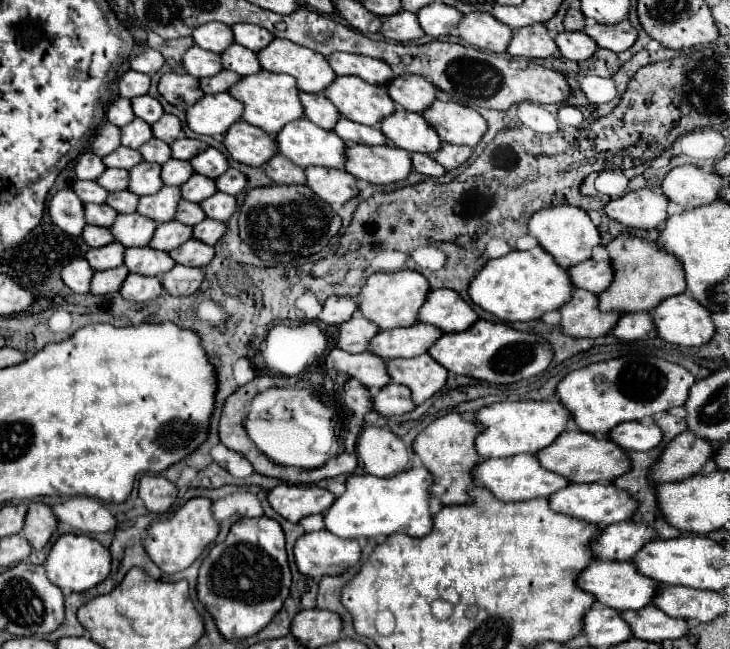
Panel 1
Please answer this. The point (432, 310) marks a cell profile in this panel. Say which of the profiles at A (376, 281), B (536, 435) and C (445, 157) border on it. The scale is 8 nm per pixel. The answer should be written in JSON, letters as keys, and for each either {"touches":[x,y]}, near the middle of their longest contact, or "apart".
{"A":{"touches":[422,306]},"B":"apart","C":"apart"}

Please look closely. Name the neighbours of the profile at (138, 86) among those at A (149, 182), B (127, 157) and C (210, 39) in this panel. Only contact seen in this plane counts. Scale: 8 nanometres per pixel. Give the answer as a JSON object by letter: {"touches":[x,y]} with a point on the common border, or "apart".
{"A":"apart","B":"apart","C":"apart"}

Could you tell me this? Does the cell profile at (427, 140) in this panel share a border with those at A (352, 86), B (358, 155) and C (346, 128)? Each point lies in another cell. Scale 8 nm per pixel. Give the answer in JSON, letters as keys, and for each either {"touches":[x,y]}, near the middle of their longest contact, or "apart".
{"A":{"touches":[387,115]},"B":{"touches":[399,147]},"C":{"touches":[383,133]}}

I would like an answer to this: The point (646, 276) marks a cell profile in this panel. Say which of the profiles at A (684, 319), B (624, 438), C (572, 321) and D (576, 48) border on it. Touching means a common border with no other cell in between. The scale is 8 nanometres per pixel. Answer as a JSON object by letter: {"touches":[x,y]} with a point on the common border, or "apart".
{"A":{"touches":[668,297]},"B":"apart","C":{"touches":[606,310]},"D":"apart"}

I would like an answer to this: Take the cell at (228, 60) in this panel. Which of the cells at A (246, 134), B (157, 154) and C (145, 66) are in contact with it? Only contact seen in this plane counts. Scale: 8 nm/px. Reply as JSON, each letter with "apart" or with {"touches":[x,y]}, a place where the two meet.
{"A":"apart","B":"apart","C":"apart"}

